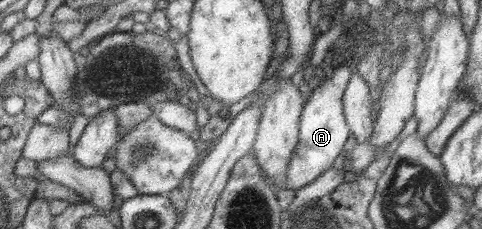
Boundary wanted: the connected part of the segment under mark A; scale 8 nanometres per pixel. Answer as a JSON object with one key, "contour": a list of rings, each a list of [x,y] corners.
{"contour":[[[347,64],[333,69],[330,78],[323,77],[320,85],[312,87],[309,99],[302,104],[302,111],[298,126],[298,143],[293,150],[293,155],[287,163],[286,182],[287,189],[297,190],[305,186],[324,170],[331,168],[343,151],[343,143],[349,138],[349,127],[342,113],[342,94],[349,82],[350,76]]]}

